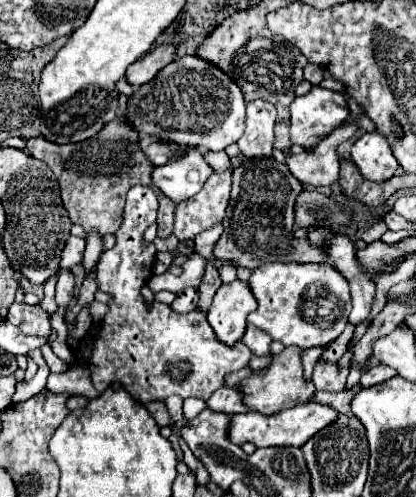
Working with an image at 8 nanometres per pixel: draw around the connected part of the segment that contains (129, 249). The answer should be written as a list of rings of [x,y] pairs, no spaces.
[[[134,185],[126,195],[122,227],[116,231],[116,245],[108,249],[98,261],[98,267],[96,267],[98,289],[112,293],[114,299],[110,301],[110,311],[104,317],[102,331],[98,333],[92,355],[90,355],[92,383],[102,393],[112,381],[120,381],[142,403],[166,401],[170,395],[180,395],[184,399],[200,397],[206,401],[216,389],[224,387],[224,377],[228,373],[248,367],[254,353],[248,351],[248,347],[242,341],[236,341],[234,345],[220,343],[218,337],[214,337],[214,329],[206,321],[206,313],[200,309],[194,309],[190,313],[176,313],[170,305],[158,301],[154,301],[150,309],[144,307],[142,287],[154,275],[152,267],[156,257],[154,243],[144,243],[144,231],[148,229],[150,223],[156,221],[156,211],[158,211],[158,199],[154,191],[150,187]]]

